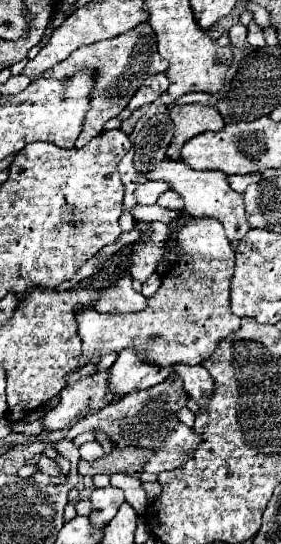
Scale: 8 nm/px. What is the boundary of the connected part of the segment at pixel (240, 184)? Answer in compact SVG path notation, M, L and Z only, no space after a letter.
M253 173L253 175L229 175L227 179L229 179L231 187L233 187L237 193L243 193L243 191L247 189L247 185L259 181L261 175L259 175L259 173Z

